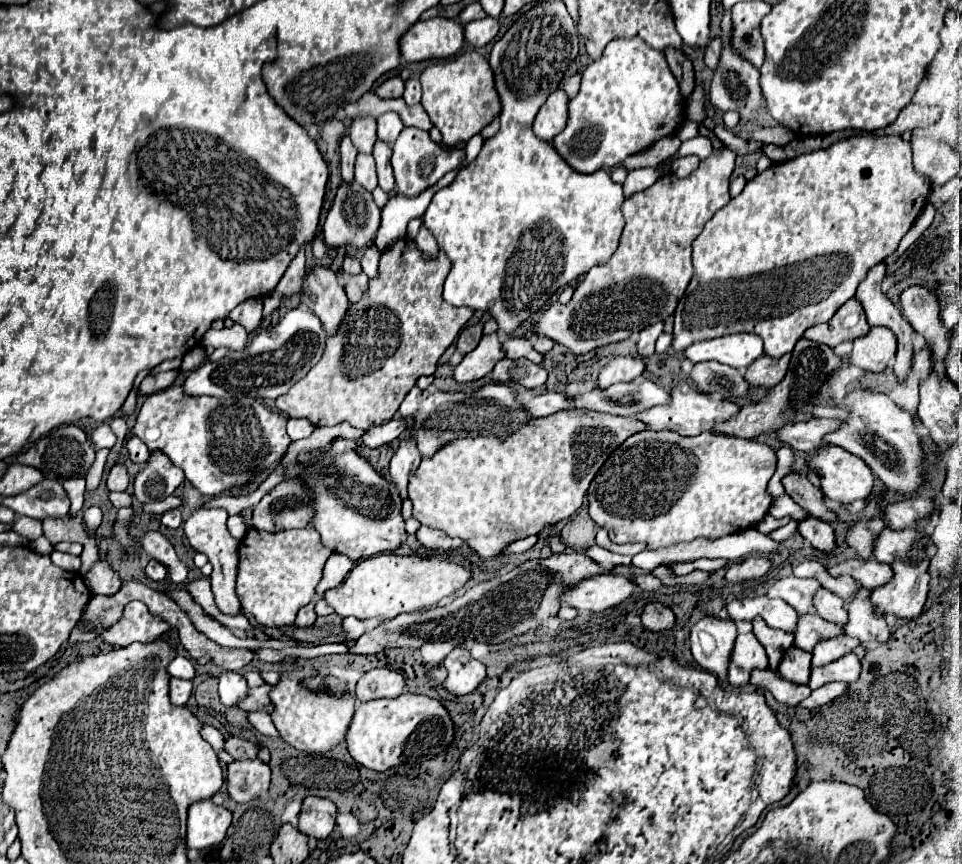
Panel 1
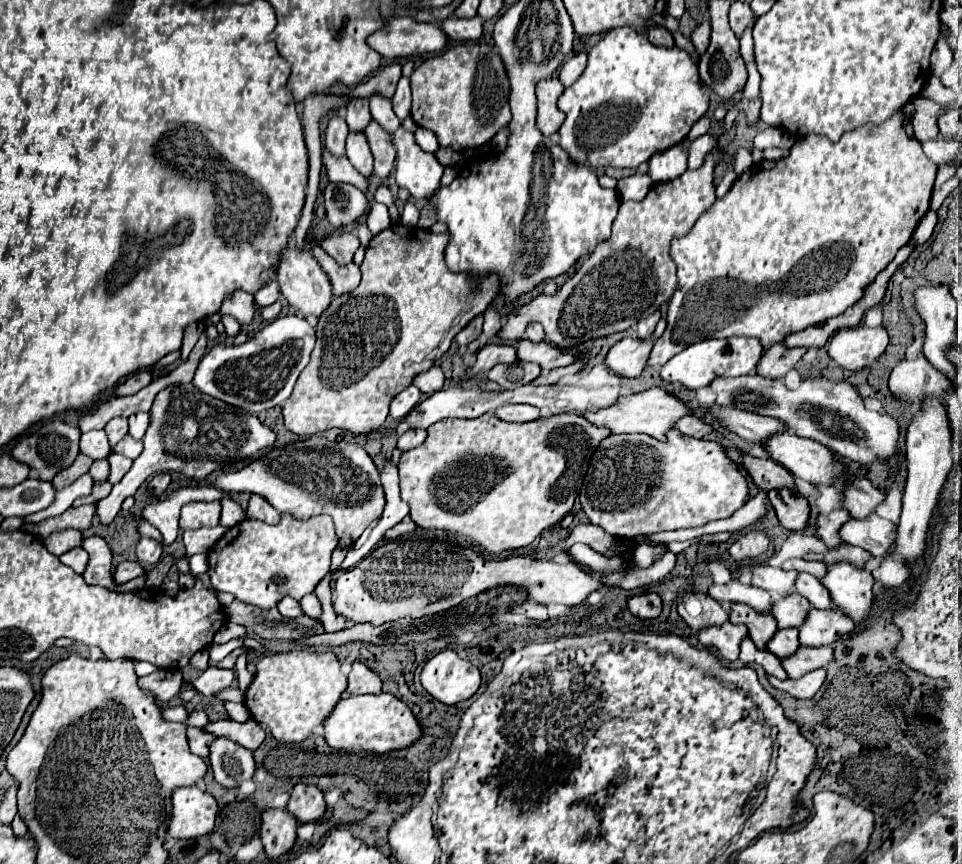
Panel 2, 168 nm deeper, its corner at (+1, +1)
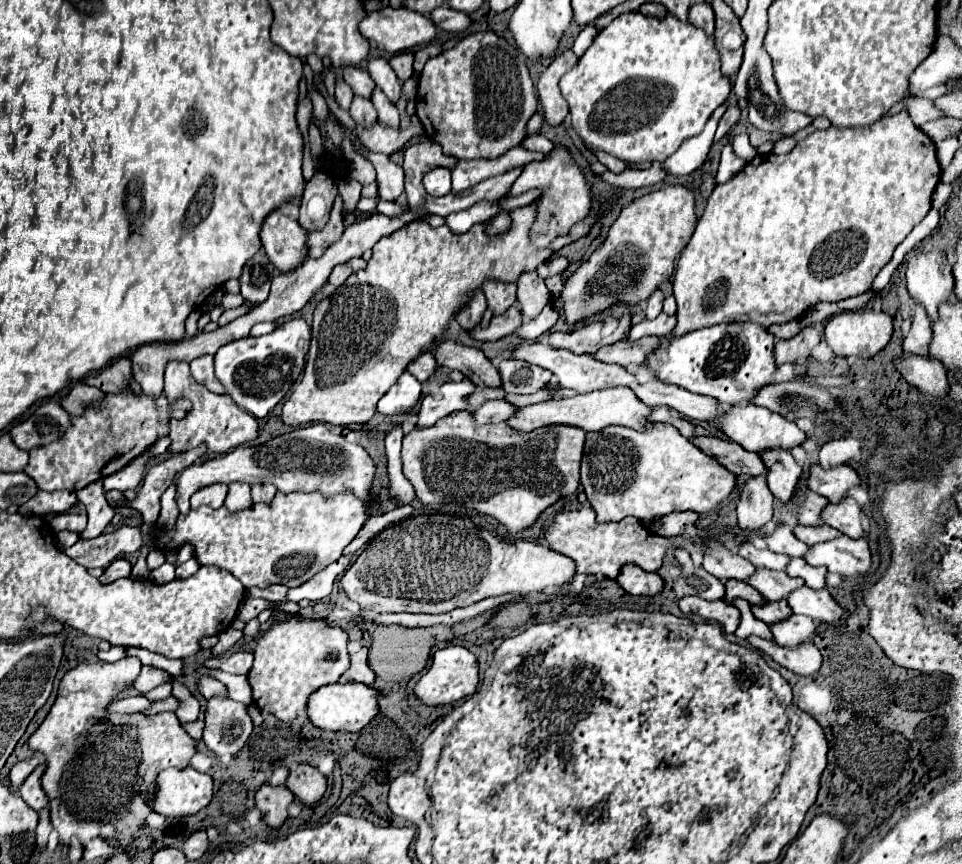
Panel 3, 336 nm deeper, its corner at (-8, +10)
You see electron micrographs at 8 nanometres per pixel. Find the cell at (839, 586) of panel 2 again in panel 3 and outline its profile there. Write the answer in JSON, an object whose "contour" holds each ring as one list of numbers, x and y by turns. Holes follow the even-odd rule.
{"contour":[[838,536,834,540,810,546,804,560,812,566,826,566,830,572,846,578,866,574,872,564,866,538,854,540,848,536]]}

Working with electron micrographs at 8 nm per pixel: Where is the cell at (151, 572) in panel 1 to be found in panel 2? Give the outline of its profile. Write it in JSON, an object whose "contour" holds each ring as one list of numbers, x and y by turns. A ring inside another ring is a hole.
{"contour":[[123,561,117,565,117,571,115,571,115,581,117,583,125,583,125,581,131,581,135,577,141,577,145,575,145,569,141,567,141,563,131,563,131,561]]}

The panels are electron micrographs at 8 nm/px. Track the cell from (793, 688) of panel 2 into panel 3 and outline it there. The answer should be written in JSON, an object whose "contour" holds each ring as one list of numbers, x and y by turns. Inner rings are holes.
{"contour":[[748,636,746,642,750,646,754,646,756,650,772,656,772,660,776,660,780,666,786,666,788,670,808,676,818,672,820,664,822,664,822,656,818,652,818,648,814,646,814,642,802,642,798,646,786,648,776,644,774,640,766,640,766,638,758,638,758,636]]}

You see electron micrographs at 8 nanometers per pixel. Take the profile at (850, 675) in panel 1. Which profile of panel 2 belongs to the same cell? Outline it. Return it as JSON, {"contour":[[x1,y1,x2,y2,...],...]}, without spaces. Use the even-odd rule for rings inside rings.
{"contour":[[799,647,793,657,785,659,781,663,791,679,799,679,815,669,821,669,821,667,827,669,833,663,833,649,831,647,821,647,821,649]]}

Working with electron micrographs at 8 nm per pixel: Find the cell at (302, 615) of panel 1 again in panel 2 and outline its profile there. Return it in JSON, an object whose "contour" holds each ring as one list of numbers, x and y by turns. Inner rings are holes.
{"contour":[[285,597,285,599,281,601,281,605,277,605,277,609,279,609,279,613,281,613,283,617,289,617,289,619,295,619,295,617,305,615,303,609,301,609,301,605,299,605,299,601,295,601,295,599,291,599,291,597]]}

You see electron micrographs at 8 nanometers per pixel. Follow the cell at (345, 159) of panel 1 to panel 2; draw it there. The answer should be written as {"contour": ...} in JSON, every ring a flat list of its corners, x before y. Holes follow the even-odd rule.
{"contour":[[339,111,339,115,335,115,329,121,327,127,327,135,325,135,325,147,329,153,333,153,335,157,343,157,345,155,345,139,349,135,349,127,345,123,343,113]]}

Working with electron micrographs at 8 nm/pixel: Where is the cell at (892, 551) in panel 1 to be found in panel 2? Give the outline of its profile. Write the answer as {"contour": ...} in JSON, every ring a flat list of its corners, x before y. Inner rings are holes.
{"contour":[[873,515,873,517,867,517,863,521,861,519,847,521,841,527,839,535,845,543,861,547,875,557,881,557,889,551,889,547,893,543,889,537,893,531,895,531,895,523,881,519,879,515]]}

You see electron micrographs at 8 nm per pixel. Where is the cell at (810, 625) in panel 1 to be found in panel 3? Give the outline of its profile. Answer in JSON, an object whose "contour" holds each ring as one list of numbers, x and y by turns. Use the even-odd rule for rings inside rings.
{"contour":[[756,568,756,572,748,578,748,584,754,586,766,600,782,600,794,588,804,586,804,580,790,578,786,572,774,572,768,568]]}

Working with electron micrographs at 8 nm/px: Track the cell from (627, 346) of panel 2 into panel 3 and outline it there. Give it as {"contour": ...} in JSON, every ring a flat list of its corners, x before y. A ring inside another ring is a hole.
{"contour":[[662,312,654,320,642,320,640,324,634,324,628,340,640,340,644,336,664,336,672,332,674,326,676,326,676,316,668,316]]}

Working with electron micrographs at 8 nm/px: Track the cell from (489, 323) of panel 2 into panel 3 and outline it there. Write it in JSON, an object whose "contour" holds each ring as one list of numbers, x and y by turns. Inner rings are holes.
{"contour":[[486,280,482,284,482,292,486,296,488,310,492,310,494,316,506,312,516,302,516,282]]}

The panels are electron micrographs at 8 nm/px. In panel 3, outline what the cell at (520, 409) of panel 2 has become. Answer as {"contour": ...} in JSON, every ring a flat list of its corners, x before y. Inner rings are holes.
{"contour":[[488,400,476,410,472,410,472,416,478,424,498,424,504,422,506,416,510,416,510,410,514,412,514,406,504,400]]}

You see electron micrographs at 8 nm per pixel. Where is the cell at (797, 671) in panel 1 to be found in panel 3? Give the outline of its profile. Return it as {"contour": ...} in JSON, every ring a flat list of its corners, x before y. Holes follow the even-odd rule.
{"contour":[[776,600,776,602,766,602,766,604,754,604,752,614,758,620,770,624,770,620,782,620,782,616,790,616,790,608,786,600]]}

